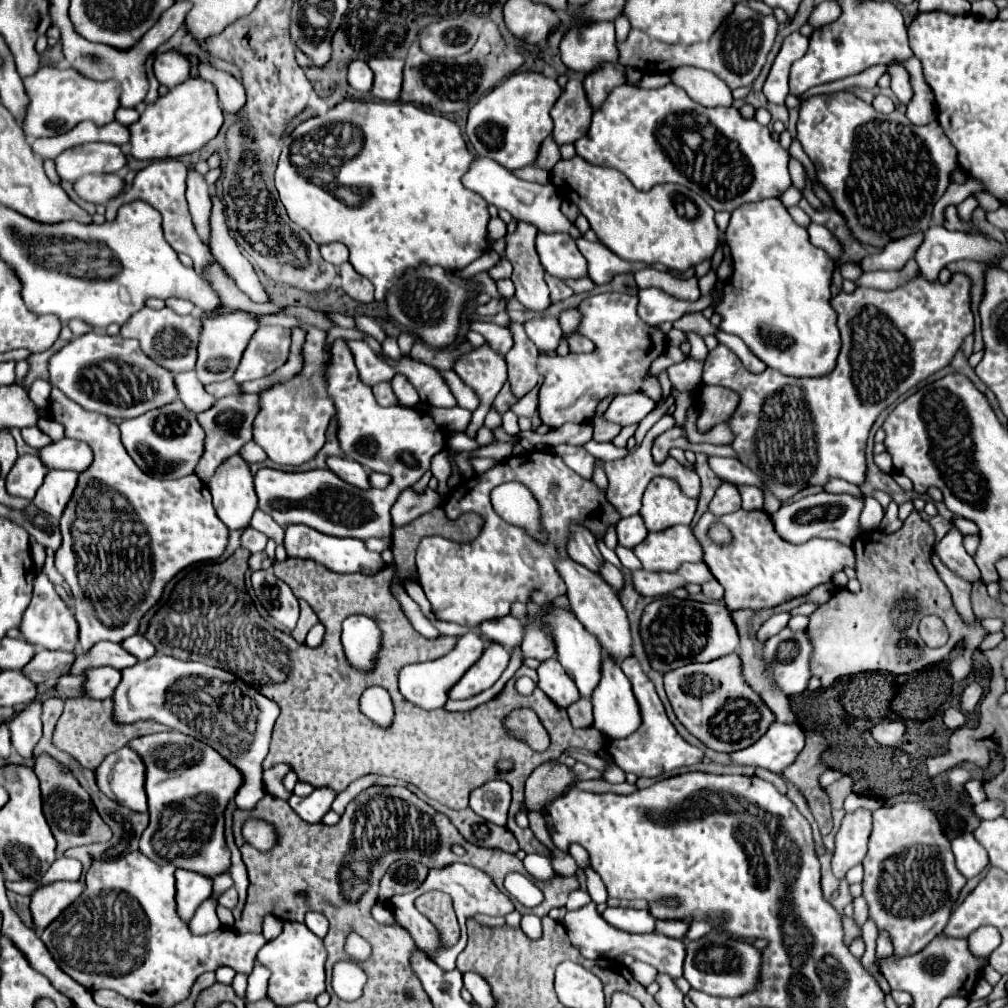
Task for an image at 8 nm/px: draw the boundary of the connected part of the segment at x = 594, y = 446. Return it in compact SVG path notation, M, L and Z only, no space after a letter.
M587 441L585 445L583 445L593 457L597 457L597 459L601 459L601 461L615 461L615 459L623 459L623 457L627 457L627 449L619 449L619 447L615 447L613 443L597 443L597 441Z

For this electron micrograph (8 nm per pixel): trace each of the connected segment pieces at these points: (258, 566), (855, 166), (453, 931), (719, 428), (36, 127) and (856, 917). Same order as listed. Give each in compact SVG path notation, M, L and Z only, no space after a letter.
M265 551L253 553L253 555L251 555L251 561L249 561L249 565L251 565L253 571L269 569L273 563L275 563L275 559L269 559L269 555L267 555Z
M839 91L839 93L833 93L833 95L815 95L807 101L801 103L801 111L799 111L799 121L797 121L797 139L803 147L803 151L807 153L807 157L813 161L815 165L815 173L817 173L817 181L827 189L827 193L831 195L833 199L833 207L843 215L845 219L845 225L849 229L849 233L863 245L871 245L871 247L879 247L883 249L889 241L895 241L895 239L901 239L905 235L913 235L913 233L923 233L927 231L927 227L931 225L931 215L933 215L933 205L941 199L941 195L945 193L947 185L949 185L949 173L957 167L957 151L955 147L951 145L951 141L947 137L943 137L943 129L937 121L933 121L931 125L925 125L925 127L917 127L917 125L911 125L911 121L907 121L907 117L899 111L893 111L889 115L883 115L883 113L877 113L873 109L873 105L861 101L859 97L855 97L851 91Z
M429 891L423 899L415 899L415 907L435 925L435 929L439 931L439 939L445 947L457 943L460 935L459 924L449 895L441 891Z
M691 407L687 413L687 435L691 443L710 443L718 446L732 443L734 436L726 423L720 423L709 432L701 434L695 429L695 419L697 419L697 409Z
M45 65L23 83L31 105L21 127L29 137L55 137L71 131L85 119L95 121L95 125L107 125L115 119L115 111L119 109L121 85L117 81L93 81L81 73L75 73L75 69L57 69Z
M863 897L855 899L855 902L853 902L853 911L853 920L860 927L868 919L868 906Z

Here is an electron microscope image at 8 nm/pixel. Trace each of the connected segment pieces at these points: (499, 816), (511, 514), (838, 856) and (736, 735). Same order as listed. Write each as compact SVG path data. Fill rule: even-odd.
M487 781L487 785L475 789L471 793L469 807L481 815L483 819L495 823L495 825L507 825L507 811L511 803L511 787L501 781Z
M503 483L491 493L493 509L499 517L507 519L507 523L519 525L527 529L535 539L545 541L545 533L539 525L539 505L531 491L521 483Z
M857 809L847 813L841 829L835 837L835 853L833 853L833 875L843 879L845 873L859 865L867 853L867 841L871 833L871 811Z
M737 653L709 663L691 663L667 671L665 691L677 719L687 727L687 731L715 751L741 751L759 741L775 721L771 709L767 709L763 699L743 679L743 667Z

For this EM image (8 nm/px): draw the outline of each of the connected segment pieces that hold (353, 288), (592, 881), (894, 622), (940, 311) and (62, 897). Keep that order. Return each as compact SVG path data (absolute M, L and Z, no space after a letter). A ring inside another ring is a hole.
M351 263L341 265L339 275L341 275L341 281L343 281L341 287L349 297L353 297L355 301L361 301L361 303L371 303L373 301L373 285L371 285L371 281L367 281L363 275L355 273Z
M587 869L585 875L587 875L587 893L591 895L591 899L595 903L605 903L607 901L607 889L605 889L601 877L593 869Z
M913 511L895 533L871 531L861 533L855 539L853 549L857 553L857 577L861 591L851 593L849 589L839 589L833 593L831 601L821 605L809 617L807 633L815 649L811 671L815 677L821 677L823 687L833 685L833 681L843 675L863 671L889 671L897 675L913 673L947 659L951 649L963 639L965 651L973 653L989 635L981 625L981 619L965 623L957 613L949 589L939 579L931 563L933 545L933 527L919 511ZM925 615L937 615L949 627L951 637L939 649L929 649L917 633L919 619Z
M955 273L947 285L941 285L939 281L925 283L919 275L915 281L895 291L861 287L853 293L839 293L831 299L831 305L839 315L837 325L841 331L841 351L835 369L823 377L787 377L775 369L765 369L763 373L753 375L743 367L735 353L731 353L725 345L717 345L705 359L703 383L723 385L735 389L741 395L741 403L729 421L729 427L735 433L731 447L739 453L741 461L749 469L755 469L755 473L767 481L771 493L775 493L775 497L781 501L787 501L809 485L823 485L831 477L839 477L855 485L863 483L867 471L867 435L877 415L913 385L943 369L957 353L963 339L973 333L969 289L971 281L965 275Z
M55 881L35 889L31 899L31 913L37 925L37 931L45 929L59 913L69 907L85 889L83 881Z

